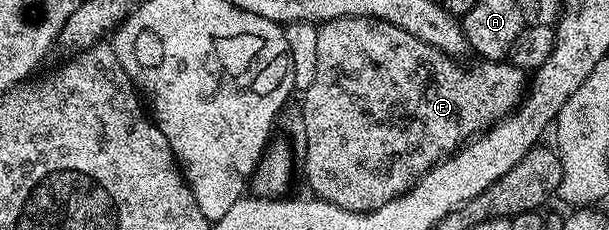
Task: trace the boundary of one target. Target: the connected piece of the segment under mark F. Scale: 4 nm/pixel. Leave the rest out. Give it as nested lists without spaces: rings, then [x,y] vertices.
[[[337,18],[331,22],[321,23],[316,36],[316,76],[312,76],[312,84],[308,84],[308,88],[301,95],[302,108],[300,107],[303,134],[306,137],[306,182],[314,189],[311,191],[325,202],[331,202],[345,210],[355,210],[361,214],[365,210],[375,210],[380,208],[380,204],[388,204],[388,200],[412,189],[420,176],[424,176],[438,162],[469,142],[475,134],[490,129],[504,115],[517,110],[528,86],[527,71],[521,70],[519,66],[513,66],[508,60],[482,60],[477,63],[479,66],[474,66],[471,70],[465,70],[462,64],[461,61],[440,52],[432,44],[416,40],[416,36],[404,32],[404,28],[396,28],[396,24],[388,24],[379,18]]]

